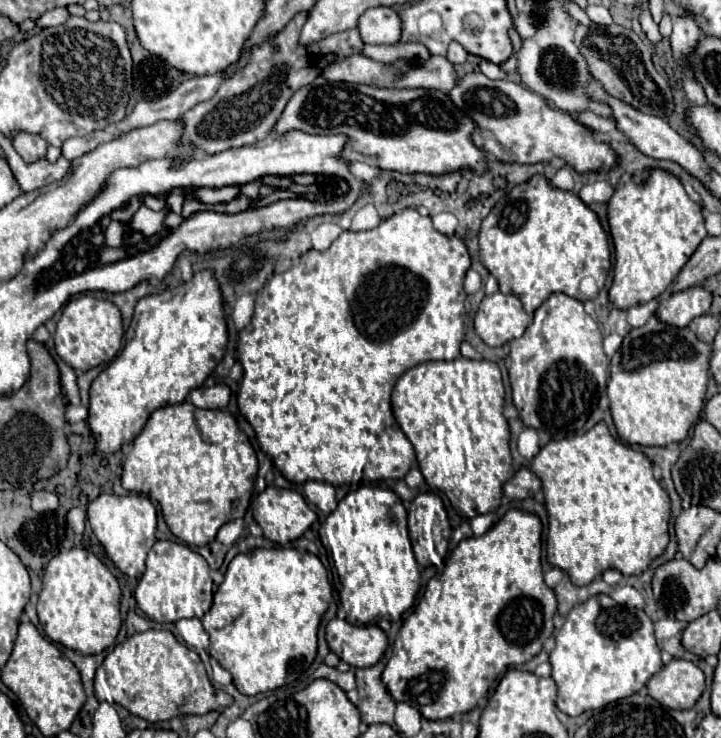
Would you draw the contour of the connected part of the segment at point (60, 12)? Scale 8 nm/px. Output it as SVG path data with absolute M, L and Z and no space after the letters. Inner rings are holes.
M53 8L49 12L45 12L43 16L39 16L37 20L37 26L41 28L49 28L49 26L59 26L59 24L65 24L65 20L69 18L69 12L67 8Z

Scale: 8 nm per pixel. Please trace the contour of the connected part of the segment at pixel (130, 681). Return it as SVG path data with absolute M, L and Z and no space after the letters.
M169 630L137 632L123 644L117 644L97 668L95 698L99 702L121 704L147 722L173 720L183 714L203 716L233 702L227 692L211 686L199 654L181 644Z

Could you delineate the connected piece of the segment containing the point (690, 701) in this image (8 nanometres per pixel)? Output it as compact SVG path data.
M671 660L647 682L649 696L671 710L689 710L705 690L699 666L687 660Z

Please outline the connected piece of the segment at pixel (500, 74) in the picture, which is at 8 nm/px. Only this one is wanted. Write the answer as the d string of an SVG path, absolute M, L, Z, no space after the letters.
M482 59L479 66L481 72L492 80L500 80L506 78L506 73L501 69L499 65Z

